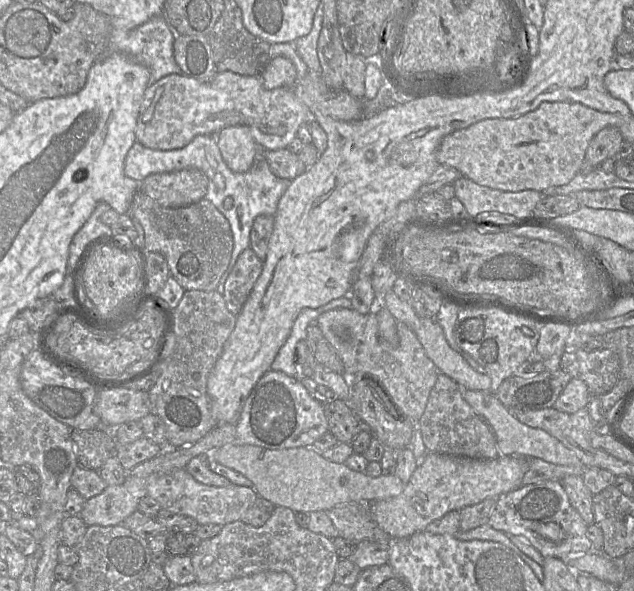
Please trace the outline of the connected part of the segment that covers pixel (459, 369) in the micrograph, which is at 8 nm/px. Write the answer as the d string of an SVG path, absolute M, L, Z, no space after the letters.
M419 317L414 333L439 373L453 379L462 389L489 392L491 378L474 370L449 346L435 318Z

